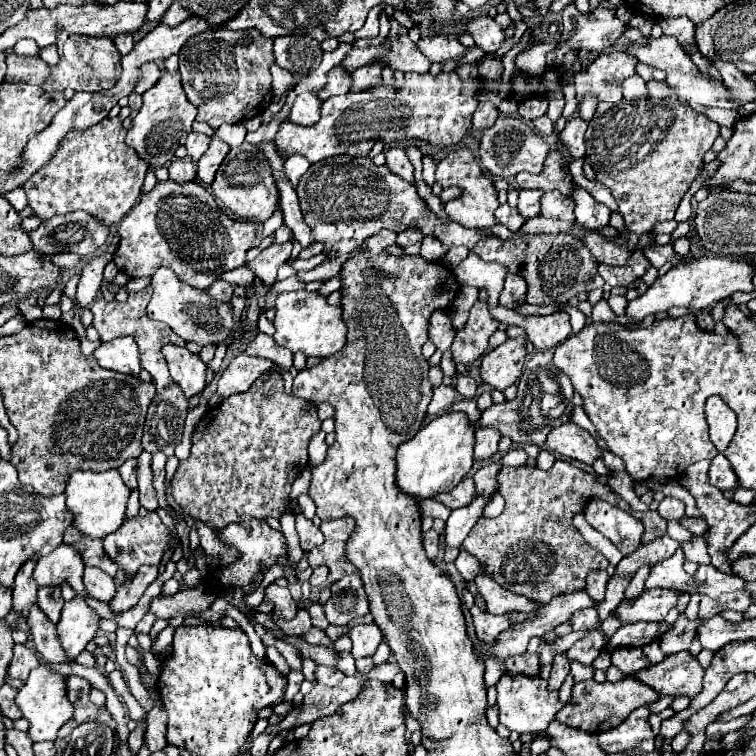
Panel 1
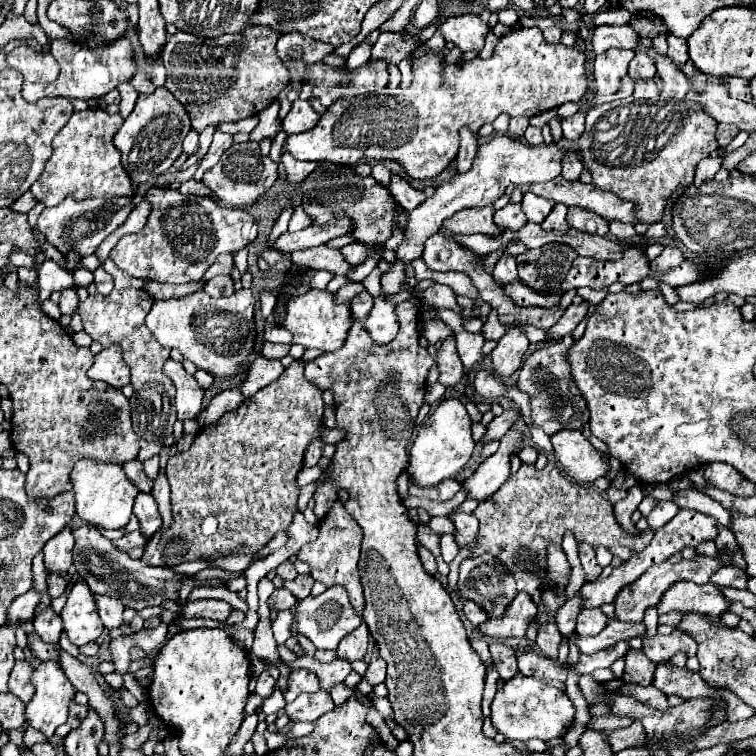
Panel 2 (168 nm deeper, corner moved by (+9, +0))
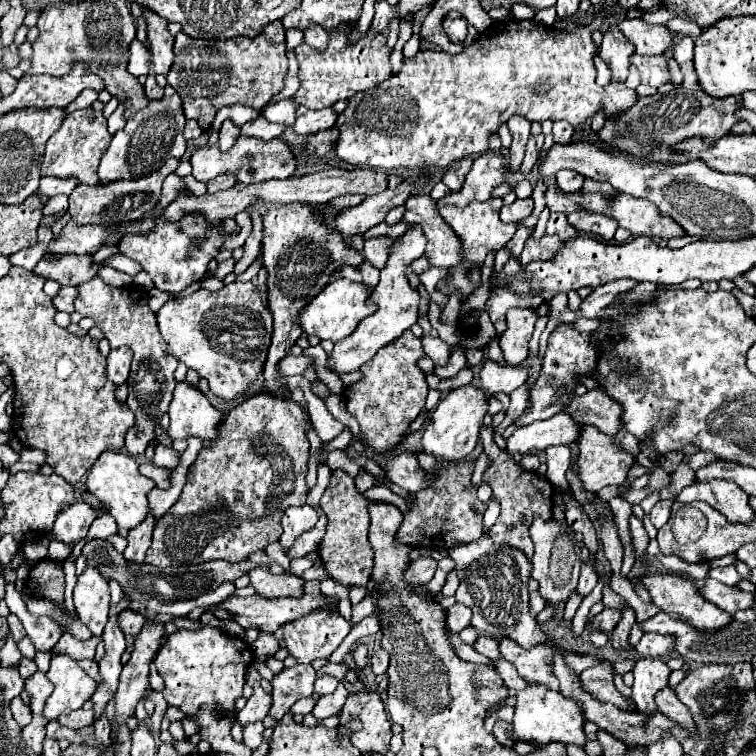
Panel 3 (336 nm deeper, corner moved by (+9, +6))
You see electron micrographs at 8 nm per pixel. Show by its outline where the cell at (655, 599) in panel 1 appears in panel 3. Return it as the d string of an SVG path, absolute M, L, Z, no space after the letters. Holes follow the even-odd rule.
M712 578L704 580L704 584L700 586L700 594L708 602L716 604L718 608L722 608L728 614L736 614L738 610L752 608L752 604L754 604L754 594L742 592L738 586L726 586L726 584L714 582Z

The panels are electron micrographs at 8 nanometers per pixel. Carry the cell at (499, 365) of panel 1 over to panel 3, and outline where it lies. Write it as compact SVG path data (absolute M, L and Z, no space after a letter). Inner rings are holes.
M514 308L506 314L506 332L500 334L500 348L508 366L520 366L528 358L528 340L538 316L530 308Z

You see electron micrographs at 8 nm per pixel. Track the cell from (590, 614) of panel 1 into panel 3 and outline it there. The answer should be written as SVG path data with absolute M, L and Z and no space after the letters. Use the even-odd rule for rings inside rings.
M604 608L600 614L596 614L596 616L590 620L590 626L592 626L594 630L600 630L600 632L610 634L610 632L614 630L618 618L620 618L620 612L618 612L618 610Z

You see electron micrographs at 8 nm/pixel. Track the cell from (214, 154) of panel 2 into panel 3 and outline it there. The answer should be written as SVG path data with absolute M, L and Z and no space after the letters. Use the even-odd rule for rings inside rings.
M224 122L218 134L220 134L220 142L218 142L218 146L220 146L222 152L226 152L226 150L232 148L232 144L236 142L236 138L240 136L240 128L234 126L232 122Z

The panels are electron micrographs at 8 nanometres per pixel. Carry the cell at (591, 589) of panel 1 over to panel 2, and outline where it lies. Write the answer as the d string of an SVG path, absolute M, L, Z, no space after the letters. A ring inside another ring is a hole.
M580 544L578 550L580 550L582 568L584 568L584 572L586 572L586 580L588 580L588 582L594 582L594 580L600 576L600 572L602 572L602 566L598 566L598 562L596 562L594 548L590 548L590 544Z

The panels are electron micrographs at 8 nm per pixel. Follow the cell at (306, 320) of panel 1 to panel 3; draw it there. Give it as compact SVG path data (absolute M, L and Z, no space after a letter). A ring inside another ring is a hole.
M334 280L322 288L320 294L316 294L302 310L300 310L300 326L304 334L314 334L320 340L332 340L340 342L348 338L358 322L374 312L374 306L370 306L366 300L370 296L370 290L364 284L356 284L350 280Z

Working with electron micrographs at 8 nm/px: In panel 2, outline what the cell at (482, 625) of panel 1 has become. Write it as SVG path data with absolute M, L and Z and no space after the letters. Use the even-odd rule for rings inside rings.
M520 592L512 604L508 606L508 610L504 612L504 618L498 620L486 620L480 630L488 636L488 638L524 638L530 620L536 614L536 604L534 600L530 600L530 596L526 596L524 592Z

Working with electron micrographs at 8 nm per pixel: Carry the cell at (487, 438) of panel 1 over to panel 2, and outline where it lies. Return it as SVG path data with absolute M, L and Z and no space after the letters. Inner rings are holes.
M514 408L504 410L504 414L502 414L502 416L496 416L496 418L492 420L492 424L486 428L488 432L486 432L486 436L484 436L484 440L482 440L480 444L486 444L486 442L490 442L490 440L500 440L500 438L514 426L514 422L518 420L518 416L520 416L520 412L514 410Z

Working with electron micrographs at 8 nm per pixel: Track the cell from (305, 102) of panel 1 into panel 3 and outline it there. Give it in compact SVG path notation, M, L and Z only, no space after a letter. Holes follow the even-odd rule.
M298 106L296 110L296 122L292 130L296 134L310 134L310 132L320 132L332 128L336 122L336 112L332 108L322 108L322 110L308 110L304 106Z

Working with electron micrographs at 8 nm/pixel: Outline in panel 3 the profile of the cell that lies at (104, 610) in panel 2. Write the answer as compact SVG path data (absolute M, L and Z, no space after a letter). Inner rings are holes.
M124 610L124 612L120 612L118 614L118 626L120 626L120 630L124 632L124 634L128 634L128 636L134 636L134 634L138 634L138 630L144 626L144 616L142 614L136 614L136 612L132 612L132 610Z

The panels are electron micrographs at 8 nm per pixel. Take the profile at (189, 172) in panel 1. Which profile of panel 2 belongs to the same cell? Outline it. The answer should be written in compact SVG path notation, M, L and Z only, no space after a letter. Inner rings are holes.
M188 180L180 186L182 194L198 194L198 196L210 196L210 190L206 188L206 184L196 182L196 180Z

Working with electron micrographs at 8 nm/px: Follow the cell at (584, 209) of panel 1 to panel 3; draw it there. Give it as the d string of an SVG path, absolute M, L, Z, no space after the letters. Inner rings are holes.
M578 210L578 212L570 212L568 214L568 222L584 234L596 234L604 240L612 240L618 224L612 218L606 218L604 214L594 214L594 212L586 212L586 210Z

